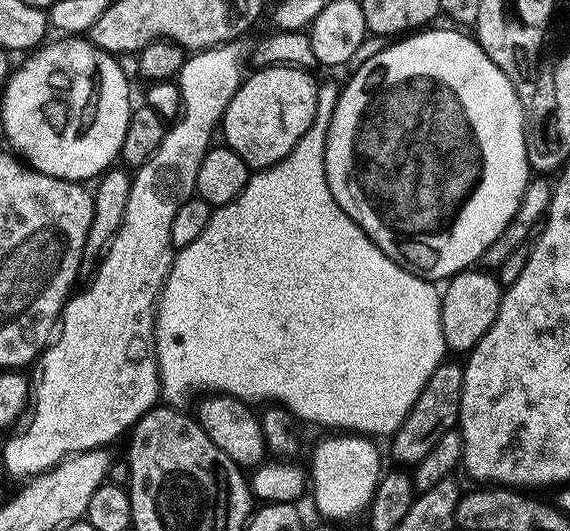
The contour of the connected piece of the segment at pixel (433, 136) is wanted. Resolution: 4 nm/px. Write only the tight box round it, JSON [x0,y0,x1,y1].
[326,27,530,283]

